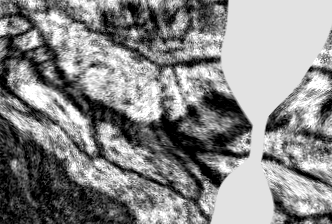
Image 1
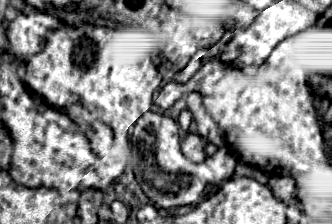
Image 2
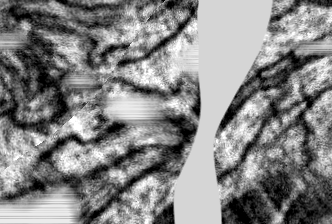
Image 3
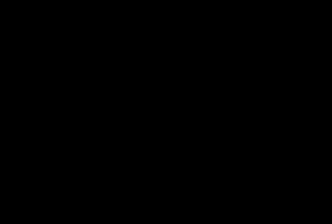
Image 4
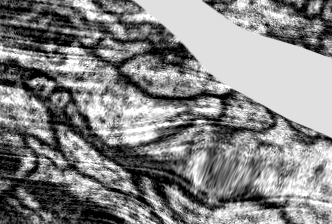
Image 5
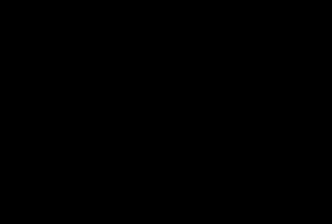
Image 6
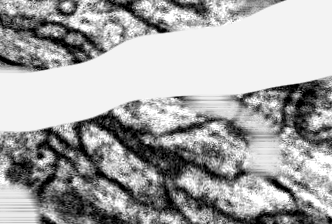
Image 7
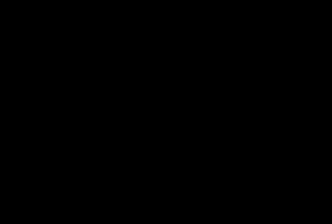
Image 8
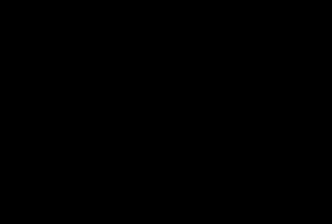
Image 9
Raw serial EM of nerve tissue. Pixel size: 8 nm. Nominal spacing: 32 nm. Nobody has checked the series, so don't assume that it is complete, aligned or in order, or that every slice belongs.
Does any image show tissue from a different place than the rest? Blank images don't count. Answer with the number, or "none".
2

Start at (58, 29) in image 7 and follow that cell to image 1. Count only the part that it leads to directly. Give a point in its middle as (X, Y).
(26, 40)

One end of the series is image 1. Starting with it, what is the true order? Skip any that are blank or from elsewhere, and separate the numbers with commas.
1, 5, 7, 3

